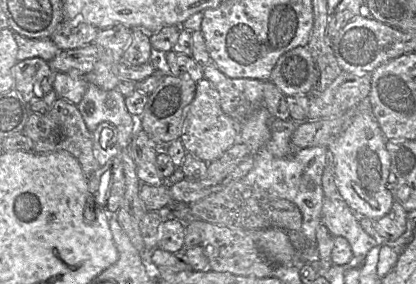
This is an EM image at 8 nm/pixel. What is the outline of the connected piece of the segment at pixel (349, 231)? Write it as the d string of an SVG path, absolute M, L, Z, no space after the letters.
M324 197L321 217L322 223L327 227L333 237L341 236L349 242L353 258L346 267L360 267L368 252L376 246L376 240L364 231L360 222L355 217L354 211L343 199L330 200Z

